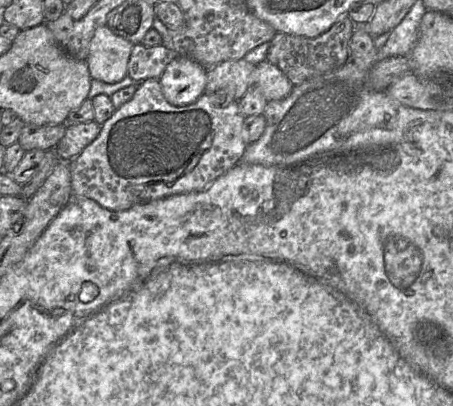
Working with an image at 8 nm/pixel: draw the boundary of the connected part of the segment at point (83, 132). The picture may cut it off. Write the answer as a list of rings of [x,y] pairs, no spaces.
[[[95,120],[87,123],[66,124],[66,131],[55,150],[61,160],[73,160],[99,135],[101,125]]]

